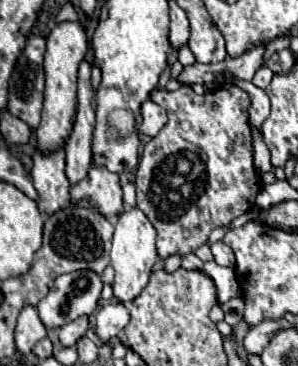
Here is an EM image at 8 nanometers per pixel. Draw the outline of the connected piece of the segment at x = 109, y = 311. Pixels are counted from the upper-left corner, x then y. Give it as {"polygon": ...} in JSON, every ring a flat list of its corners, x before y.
{"polygon":[[122,302,104,304,96,316,96,334,100,336,102,342,108,342,128,324,128,320,130,320,130,312]]}

